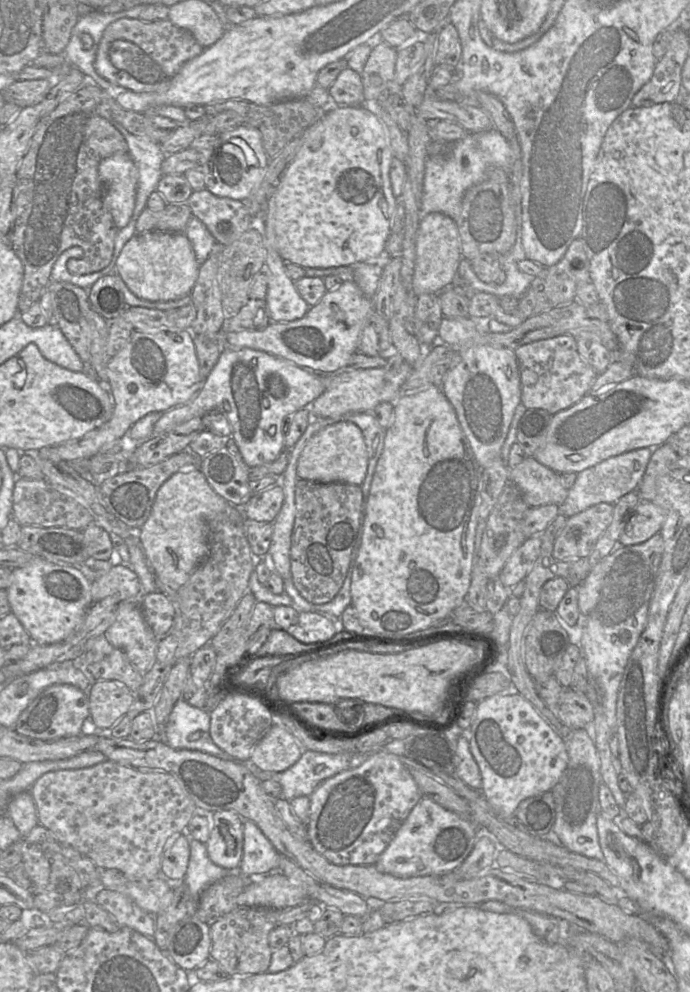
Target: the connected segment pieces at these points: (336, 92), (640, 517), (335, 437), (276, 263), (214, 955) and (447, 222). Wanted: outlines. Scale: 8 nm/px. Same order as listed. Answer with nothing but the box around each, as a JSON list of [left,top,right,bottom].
[[328,66,365,106],[619,501,665,546],[297,421,368,485],[260,244,310,322],[210,907,277,975],[412,212,461,297]]

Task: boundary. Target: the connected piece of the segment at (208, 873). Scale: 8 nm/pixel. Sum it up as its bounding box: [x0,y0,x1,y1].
[183,839,231,912]

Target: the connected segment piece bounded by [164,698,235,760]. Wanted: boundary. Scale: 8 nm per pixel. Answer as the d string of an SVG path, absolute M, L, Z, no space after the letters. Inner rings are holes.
M179 699L174 705L164 730L164 742L173 749L201 751L223 760L235 760L220 749L210 736L210 714Z

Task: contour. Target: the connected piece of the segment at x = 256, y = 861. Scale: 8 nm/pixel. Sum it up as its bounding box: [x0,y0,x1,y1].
[237,820,280,877]

